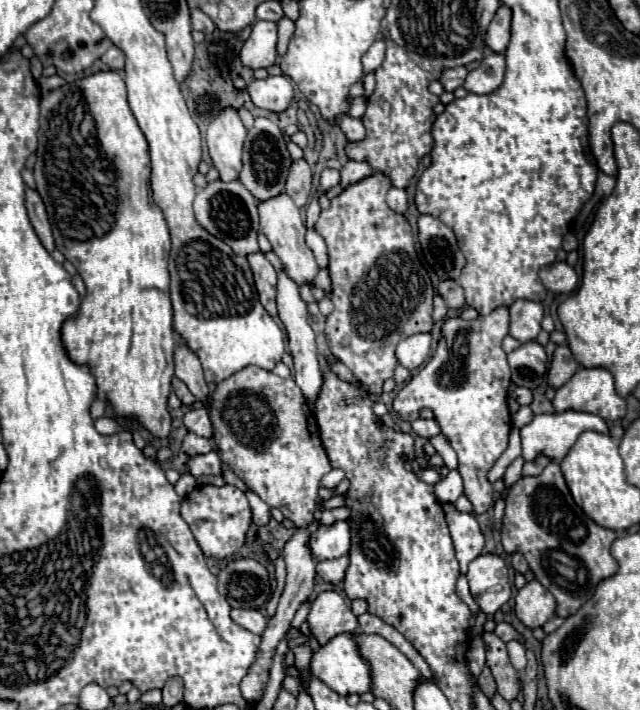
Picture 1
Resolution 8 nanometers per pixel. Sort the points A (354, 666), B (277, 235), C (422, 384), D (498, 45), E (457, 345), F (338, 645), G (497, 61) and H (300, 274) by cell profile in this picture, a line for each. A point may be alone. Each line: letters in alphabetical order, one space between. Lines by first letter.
A F
B H
C E
D
G

